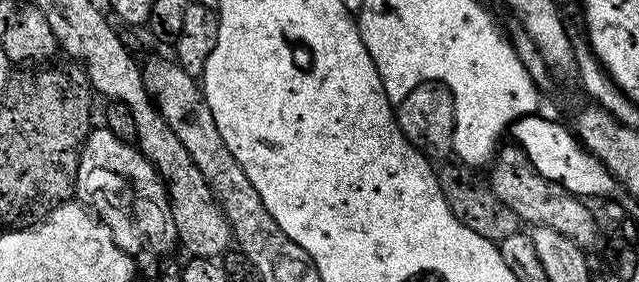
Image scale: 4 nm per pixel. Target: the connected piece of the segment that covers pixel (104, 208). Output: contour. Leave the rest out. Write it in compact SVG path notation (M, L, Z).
M94 128L86 137L86 143L82 145L82 150L78 154L76 198L77 201L92 208L93 213L106 223L119 248L131 256L138 256L141 250L162 254L165 250L179 245L176 220L172 220L170 197L166 195L166 185L158 175L158 169L142 155L137 145L120 140L111 130Z

